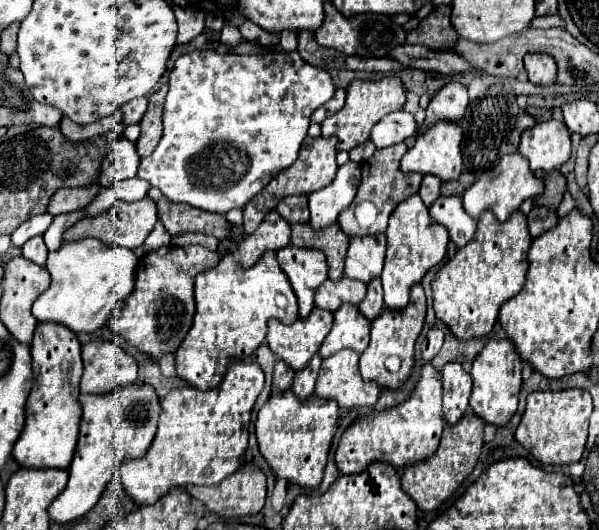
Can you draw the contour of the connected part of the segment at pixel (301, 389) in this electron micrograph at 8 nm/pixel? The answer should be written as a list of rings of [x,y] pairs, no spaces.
[[[316,354],[312,358],[312,364],[304,370],[304,372],[296,372],[294,376],[294,384],[292,384],[292,392],[296,394],[298,400],[308,400],[314,394],[314,386],[316,386],[316,378],[320,372],[320,356]]]

